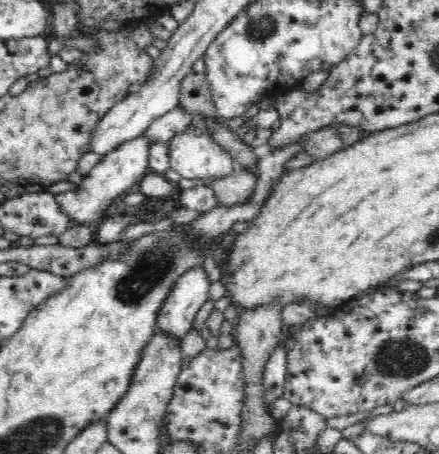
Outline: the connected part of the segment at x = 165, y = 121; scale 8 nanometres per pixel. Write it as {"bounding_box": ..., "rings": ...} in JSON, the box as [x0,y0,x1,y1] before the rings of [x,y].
{"bounding_box":[144,107,192,145],"rings":[[[181,107],[170,110],[168,114],[157,118],[144,133],[150,145],[158,142],[168,143],[174,136],[186,132],[192,126],[191,114],[187,114]]]}

